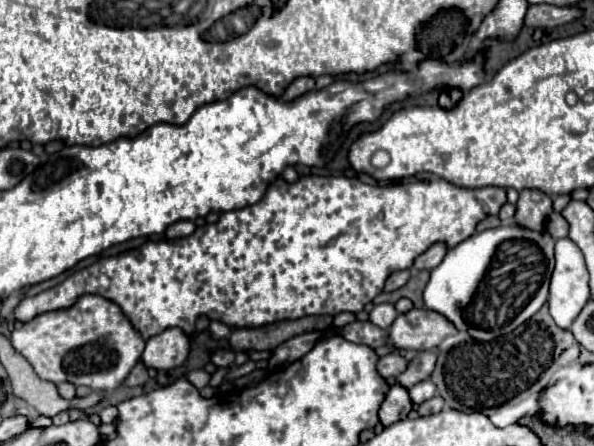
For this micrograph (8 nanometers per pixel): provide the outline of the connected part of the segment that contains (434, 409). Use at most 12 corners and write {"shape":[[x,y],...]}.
{"shape":[[433,396],[419,404],[419,414],[437,414],[443,408],[443,398]]}

